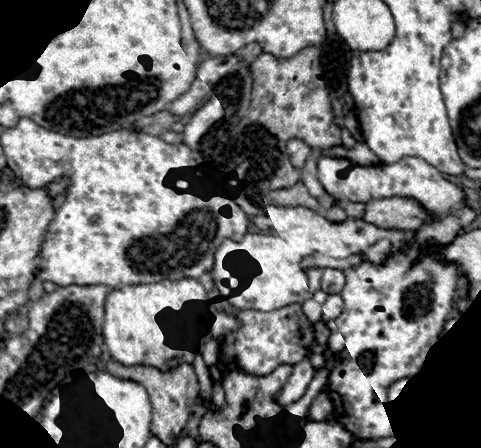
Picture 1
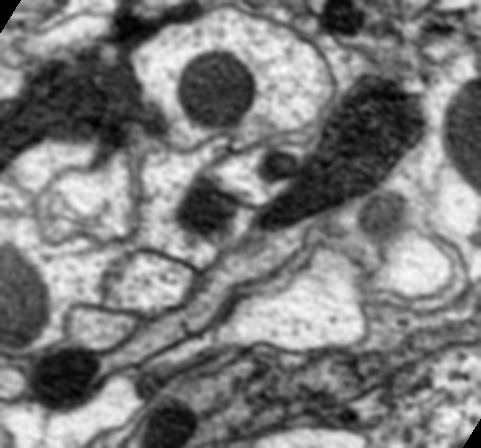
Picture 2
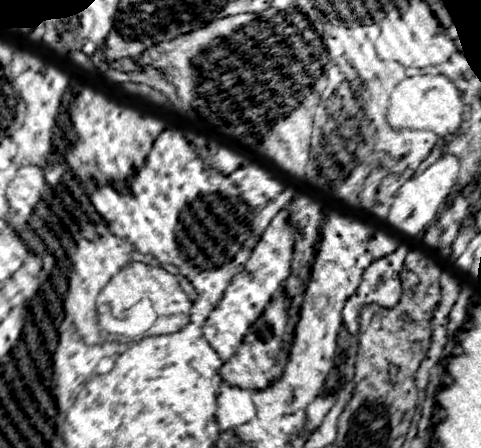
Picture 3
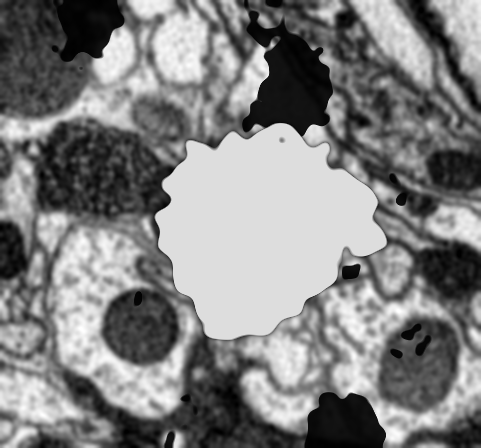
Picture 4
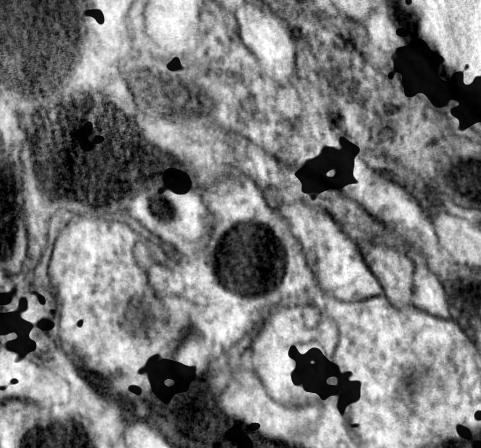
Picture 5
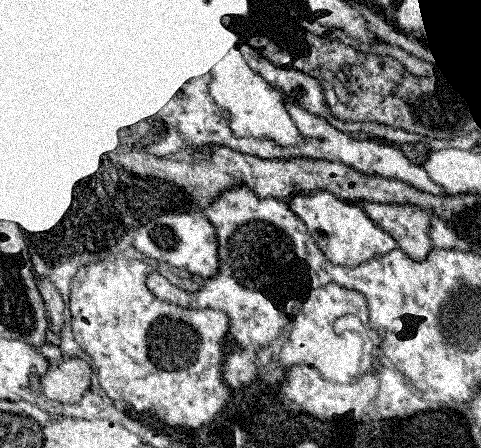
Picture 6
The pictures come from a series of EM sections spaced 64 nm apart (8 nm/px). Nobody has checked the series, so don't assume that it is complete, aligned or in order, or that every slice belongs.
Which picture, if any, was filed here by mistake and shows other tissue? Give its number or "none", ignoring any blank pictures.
1

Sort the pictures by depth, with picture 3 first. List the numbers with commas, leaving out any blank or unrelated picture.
3, 5, 6, 4, 2

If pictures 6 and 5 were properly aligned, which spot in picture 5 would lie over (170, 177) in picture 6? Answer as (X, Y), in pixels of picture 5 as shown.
(188, 157)

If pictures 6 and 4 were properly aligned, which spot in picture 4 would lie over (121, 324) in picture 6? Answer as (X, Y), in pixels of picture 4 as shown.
(95, 293)

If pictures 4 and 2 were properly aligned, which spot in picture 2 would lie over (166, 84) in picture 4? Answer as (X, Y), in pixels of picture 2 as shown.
(408, 240)

